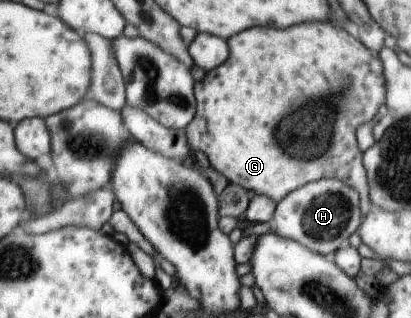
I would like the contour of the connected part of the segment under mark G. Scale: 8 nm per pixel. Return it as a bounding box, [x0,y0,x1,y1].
[184,22,387,215]

